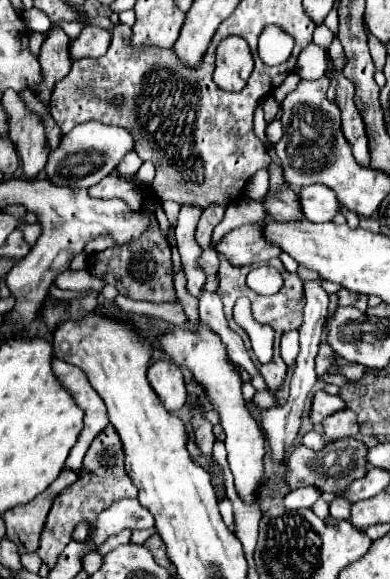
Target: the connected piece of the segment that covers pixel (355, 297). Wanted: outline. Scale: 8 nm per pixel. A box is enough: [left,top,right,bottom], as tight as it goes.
[338,289,368,311]

